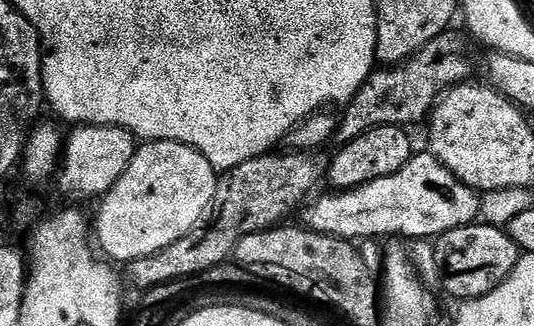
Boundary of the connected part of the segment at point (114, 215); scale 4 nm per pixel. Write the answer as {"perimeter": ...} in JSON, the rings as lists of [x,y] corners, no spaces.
{"perimeter":[[[173,141],[140,142],[129,169],[102,196],[95,219],[93,215],[94,242],[108,260],[120,265],[164,251],[201,221],[218,184],[215,167],[197,149]]]}

